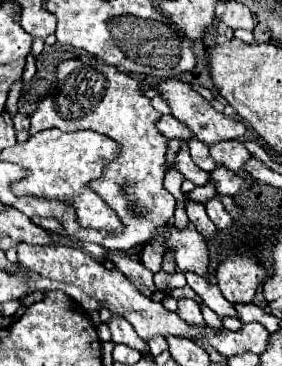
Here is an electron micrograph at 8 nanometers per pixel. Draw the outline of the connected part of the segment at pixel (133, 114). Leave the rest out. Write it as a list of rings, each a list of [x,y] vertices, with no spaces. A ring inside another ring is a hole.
[[[80,58],[64,60],[60,68],[56,70],[56,88],[50,96],[46,96],[38,110],[30,116],[30,136],[38,134],[40,130],[58,128],[62,132],[76,132],[76,130],[94,130],[98,134],[104,134],[112,138],[120,152],[118,156],[104,168],[102,176],[98,180],[92,180],[88,188],[92,188],[106,204],[116,212],[116,216],[122,222],[122,232],[102,232],[102,230],[90,230],[80,228],[76,210],[60,200],[46,200],[46,210],[52,214],[50,218],[56,218],[68,236],[96,242],[108,250],[128,250],[138,242],[146,242],[154,228],[172,222],[176,200],[174,196],[162,186],[164,174],[166,174],[166,152],[168,152],[168,138],[160,134],[156,128],[156,122],[162,118],[158,110],[152,108],[150,98],[146,98],[140,92],[140,84],[130,78],[126,72],[120,72],[118,68],[104,64],[104,62],[82,62]],[[124,182],[134,184],[134,198],[122,198],[122,186]],[[132,200],[136,200],[144,214],[136,216],[132,212]]]

